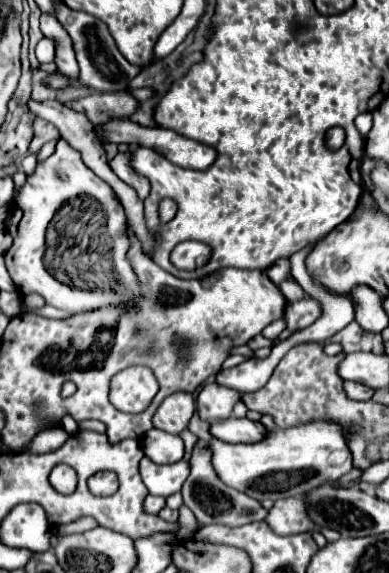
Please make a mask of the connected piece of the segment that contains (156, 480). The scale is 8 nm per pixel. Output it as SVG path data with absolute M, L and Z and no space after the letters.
M143 458L139 464L139 474L149 488L149 494L171 496L181 490L185 478L189 476L189 464L185 460L179 460L175 464L159 466L149 458Z

